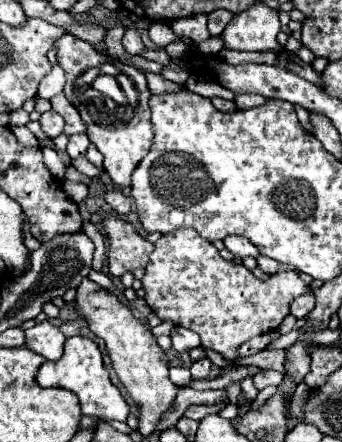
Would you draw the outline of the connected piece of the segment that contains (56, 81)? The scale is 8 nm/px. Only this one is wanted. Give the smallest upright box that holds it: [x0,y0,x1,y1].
[24,64,66,112]

